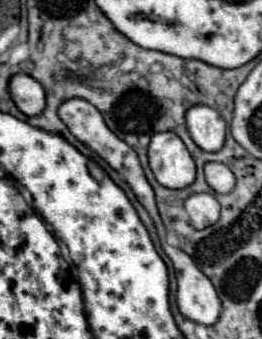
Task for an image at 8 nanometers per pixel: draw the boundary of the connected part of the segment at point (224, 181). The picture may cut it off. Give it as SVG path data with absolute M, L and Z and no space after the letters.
M207 162L205 164L205 180L217 194L227 194L235 186L233 172L221 162Z

